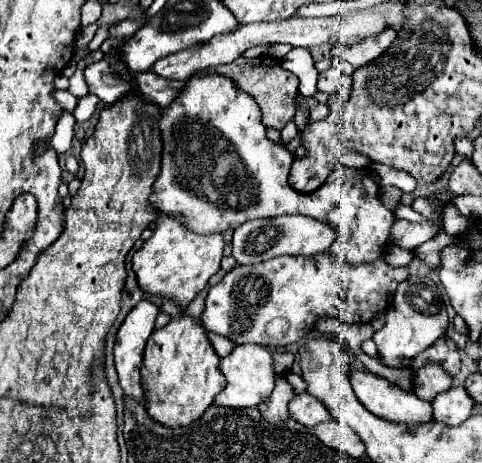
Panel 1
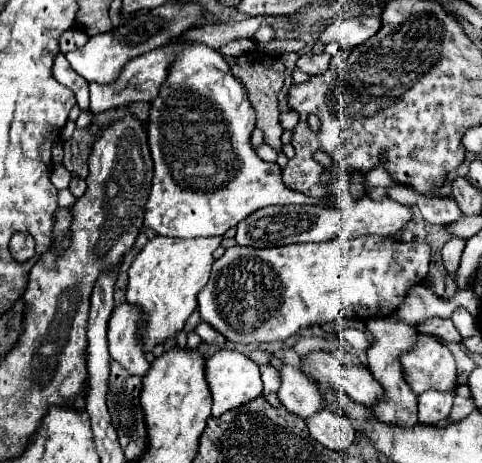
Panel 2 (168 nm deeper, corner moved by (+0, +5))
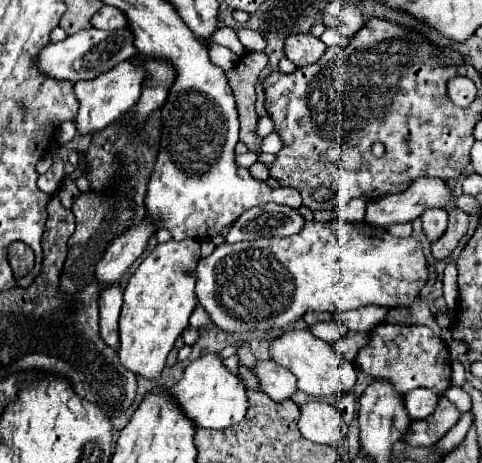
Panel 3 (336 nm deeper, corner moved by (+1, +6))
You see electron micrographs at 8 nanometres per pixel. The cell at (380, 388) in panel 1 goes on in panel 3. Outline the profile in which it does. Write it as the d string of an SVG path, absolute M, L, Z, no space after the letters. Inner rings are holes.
M290 330L282 334L270 344L270 352L274 362L288 368L298 378L298 390L306 394L326 398L326 396L336 396L342 390L350 392L356 386L356 378L358 378L356 366L352 362L346 362L334 350L332 344L316 338L310 330Z

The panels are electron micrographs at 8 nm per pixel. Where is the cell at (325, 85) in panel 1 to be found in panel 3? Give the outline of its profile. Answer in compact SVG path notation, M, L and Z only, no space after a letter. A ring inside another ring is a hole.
M294 34L286 40L284 50L296 66L310 66L322 58L326 46L312 34Z

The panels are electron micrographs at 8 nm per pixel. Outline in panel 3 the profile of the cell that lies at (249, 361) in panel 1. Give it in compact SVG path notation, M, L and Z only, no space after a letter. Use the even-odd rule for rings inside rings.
M206 354L186 368L180 382L172 386L172 394L182 404L184 412L196 422L198 428L214 428L222 430L238 424L248 410L248 394L246 384L234 372L224 366L224 358L220 354Z

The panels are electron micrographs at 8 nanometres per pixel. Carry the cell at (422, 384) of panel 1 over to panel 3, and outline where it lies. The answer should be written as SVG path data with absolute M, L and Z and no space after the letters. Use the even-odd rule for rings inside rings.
M380 324L370 332L370 342L360 350L356 364L372 378L388 378L400 394L414 388L430 388L436 394L444 394L450 388L450 352L426 326L402 326L402 324Z

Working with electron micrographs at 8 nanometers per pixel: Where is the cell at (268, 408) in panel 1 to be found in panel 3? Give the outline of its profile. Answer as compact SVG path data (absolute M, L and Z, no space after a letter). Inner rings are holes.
M240 342L238 344L240 348L238 348L238 356L240 356L240 360L242 360L242 364L246 366L246 368L250 368L250 370L254 370L254 366L256 366L256 356L248 350L248 346L244 346L244 342Z

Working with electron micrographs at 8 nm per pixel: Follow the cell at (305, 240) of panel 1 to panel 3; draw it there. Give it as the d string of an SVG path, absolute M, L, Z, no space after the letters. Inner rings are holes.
M262 204L246 210L226 234L226 242L242 242L256 238L286 238L298 234L306 226L306 218L298 208L280 204Z

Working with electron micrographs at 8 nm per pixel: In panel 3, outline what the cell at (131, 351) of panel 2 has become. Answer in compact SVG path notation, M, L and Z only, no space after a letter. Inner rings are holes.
M118 284L110 286L100 294L100 336L114 350L120 348L120 336L118 336L120 308L122 308L122 296L118 294Z

